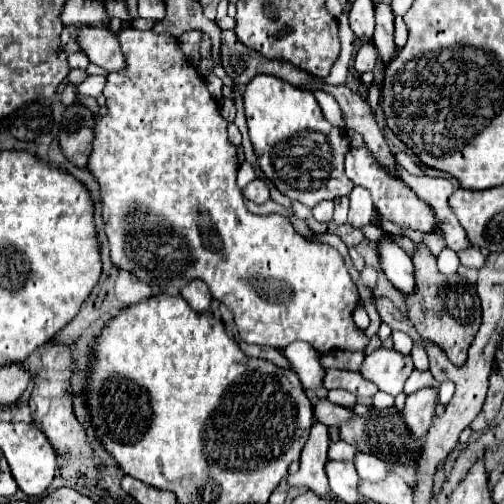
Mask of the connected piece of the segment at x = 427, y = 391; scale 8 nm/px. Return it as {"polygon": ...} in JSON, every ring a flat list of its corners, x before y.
{"polygon":[[424,387,424,389,418,389,416,393,408,395,402,413,404,413,408,429,414,437,420,439,426,435,426,431,430,429,430,423,434,421,436,405,440,405,436,387]]}

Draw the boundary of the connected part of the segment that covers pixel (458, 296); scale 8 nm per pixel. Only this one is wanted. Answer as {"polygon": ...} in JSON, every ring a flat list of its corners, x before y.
{"polygon":[[418,243,412,261,416,273,416,293,406,297,410,321,424,339,440,345,454,365,464,365,468,347,480,327,480,299,476,285,460,275,442,275,436,267,436,257,424,243]]}

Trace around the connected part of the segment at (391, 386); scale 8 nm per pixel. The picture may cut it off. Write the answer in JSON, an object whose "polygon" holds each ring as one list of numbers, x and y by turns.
{"polygon":[[378,349,372,355,364,357,364,363,360,367,360,373,378,385,380,391,398,395,404,389,406,379,410,377,414,369,412,357,402,355,396,349]]}

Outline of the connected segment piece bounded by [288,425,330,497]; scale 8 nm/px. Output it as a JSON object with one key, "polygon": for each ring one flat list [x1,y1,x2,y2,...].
{"polygon":[[312,425,310,437,300,455,300,471,288,475,288,485,306,487,322,497,330,497,324,465,328,461,328,429,326,425]]}

